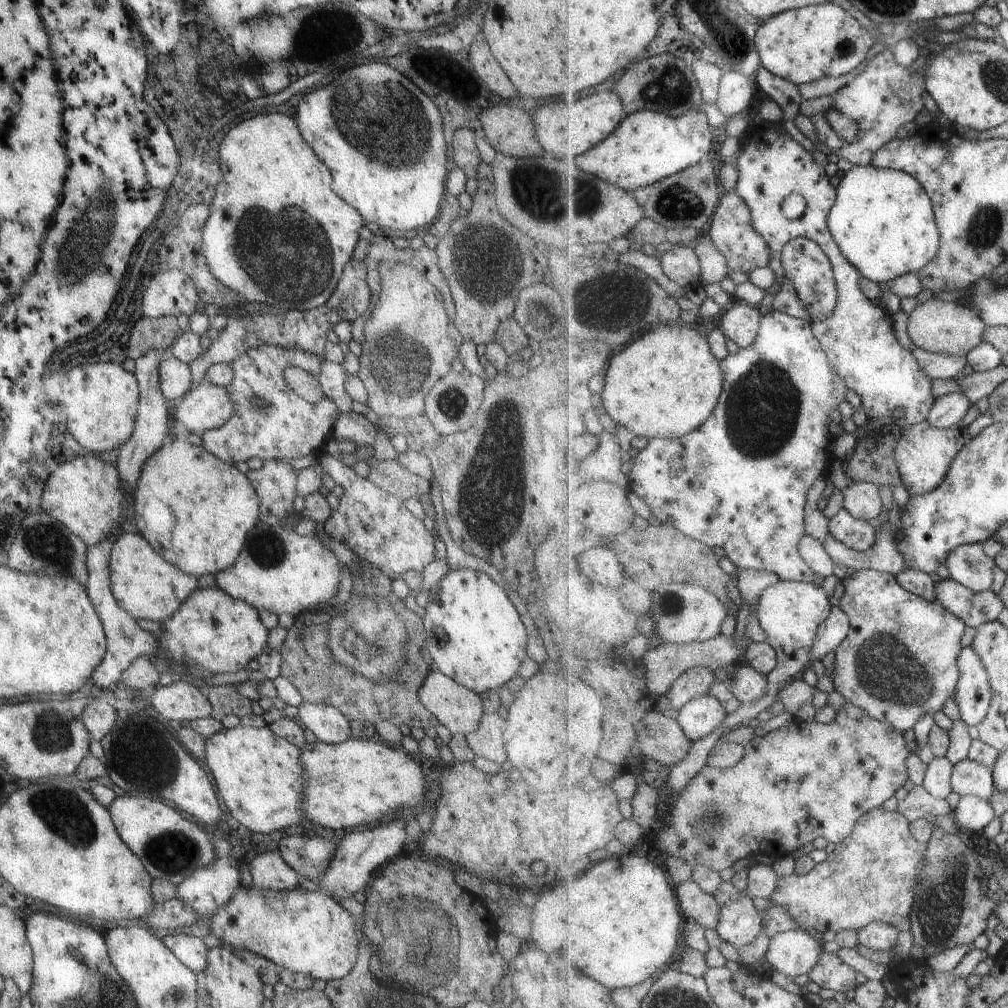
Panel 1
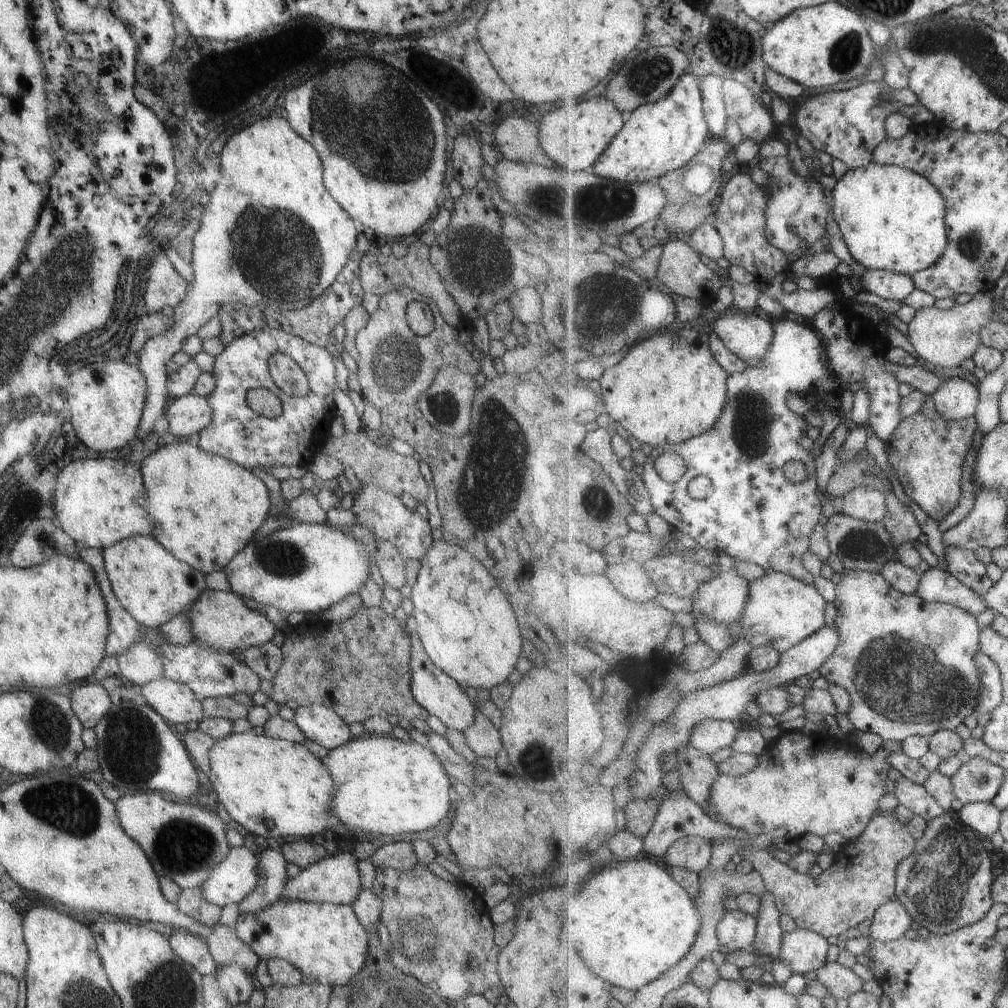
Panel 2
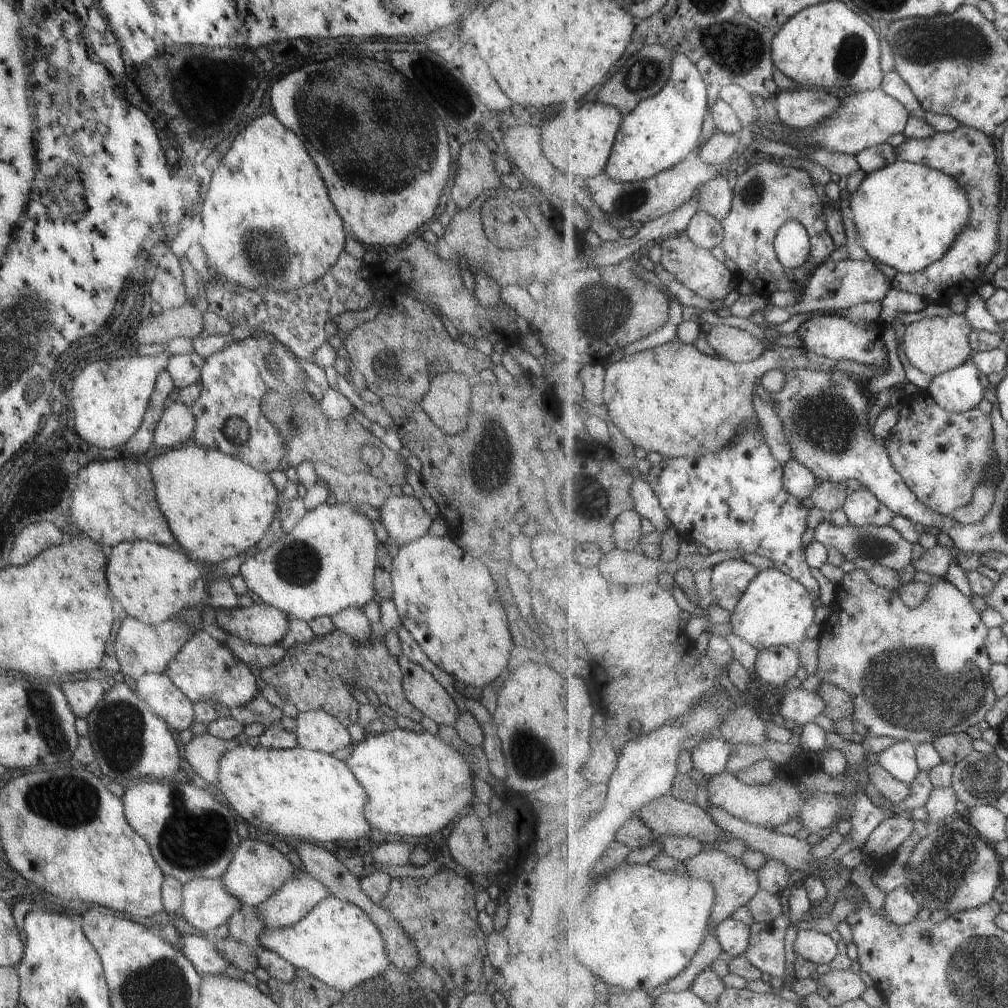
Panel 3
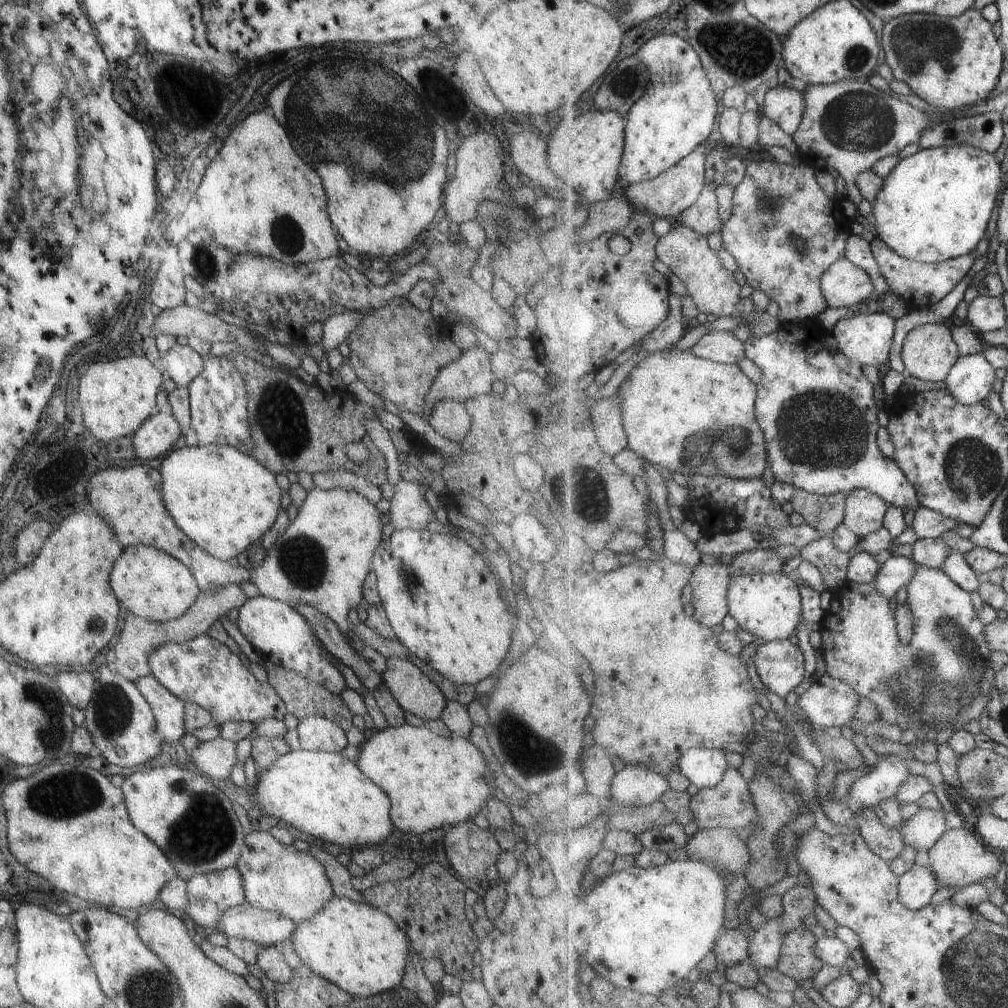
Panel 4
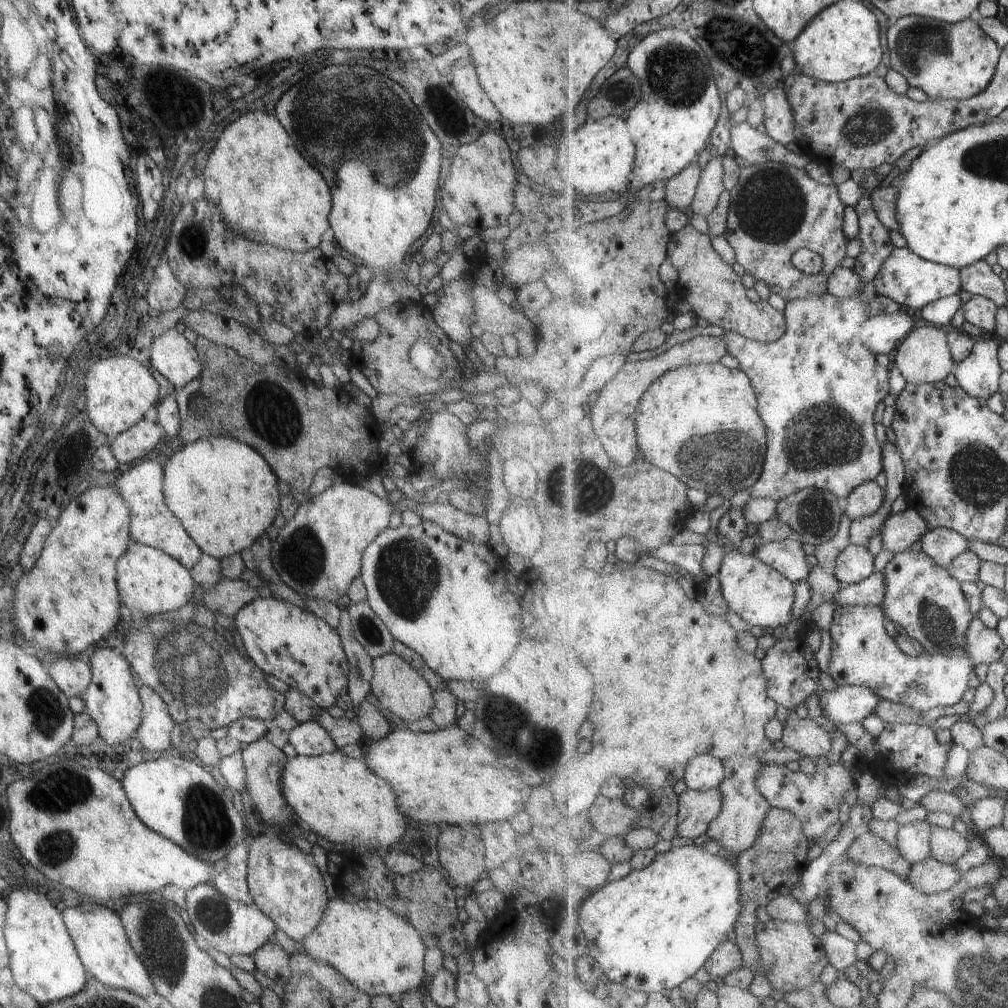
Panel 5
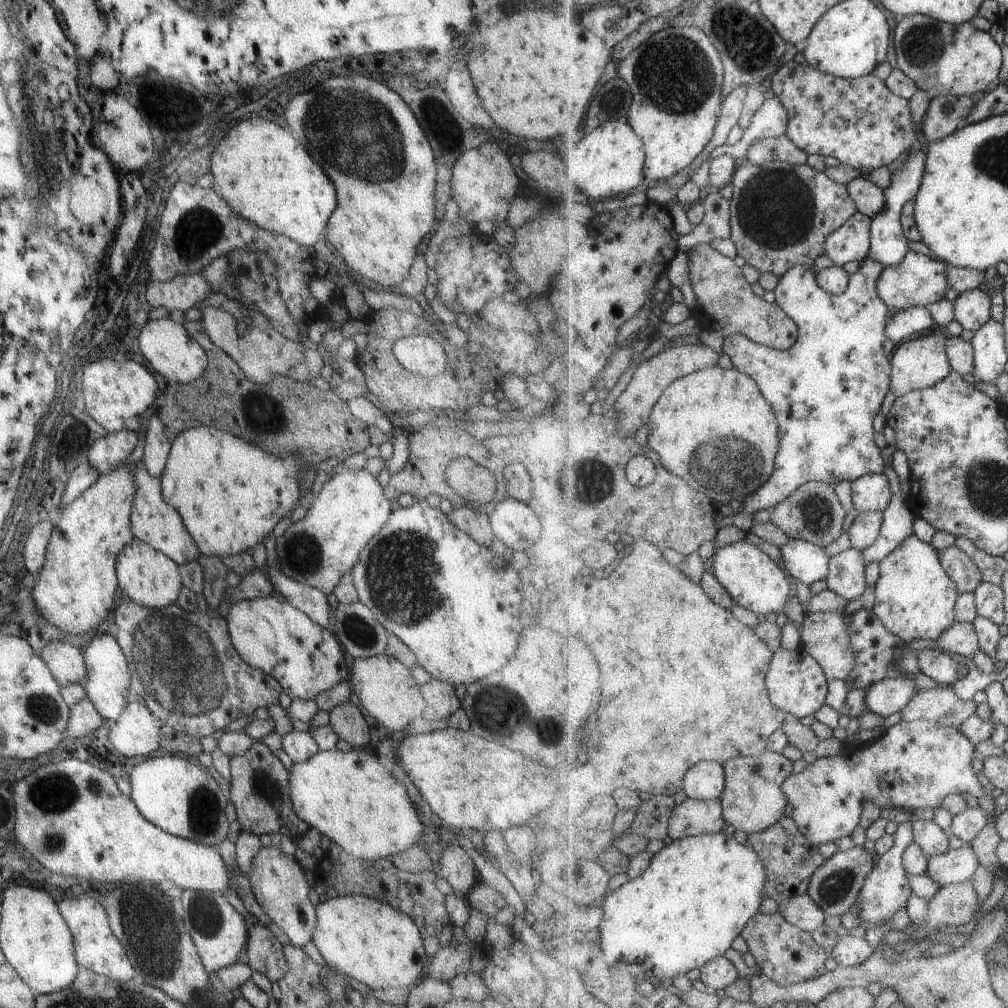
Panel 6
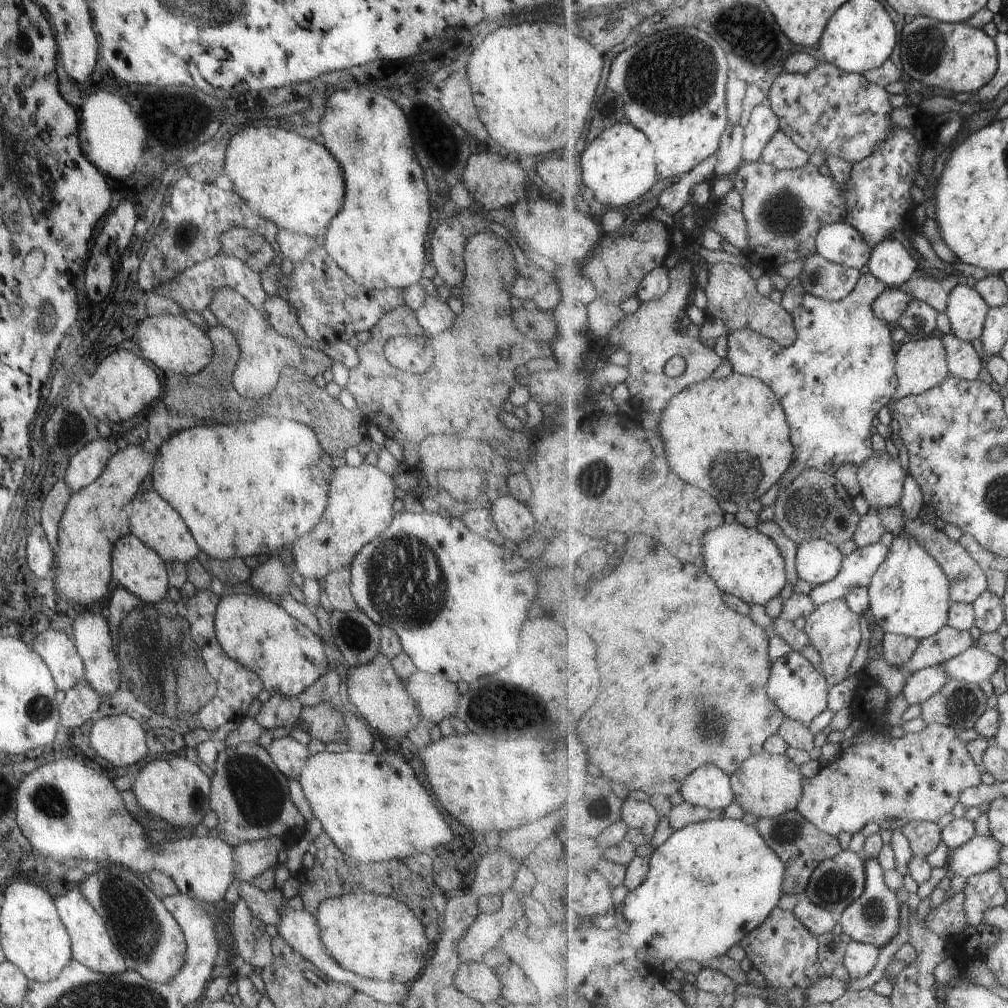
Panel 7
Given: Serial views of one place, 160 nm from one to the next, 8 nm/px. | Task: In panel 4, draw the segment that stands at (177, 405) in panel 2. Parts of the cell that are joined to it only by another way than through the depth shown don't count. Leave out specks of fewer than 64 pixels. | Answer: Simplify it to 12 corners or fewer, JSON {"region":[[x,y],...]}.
{"region":[[153,412],[131,434],[132,461],[158,458],[182,430]]}

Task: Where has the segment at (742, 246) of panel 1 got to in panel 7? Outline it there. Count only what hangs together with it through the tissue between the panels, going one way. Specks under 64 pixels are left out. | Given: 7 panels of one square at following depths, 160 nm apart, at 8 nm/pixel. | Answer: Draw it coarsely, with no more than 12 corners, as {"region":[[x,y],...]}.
{"region":[[813,164],[738,168],[746,256],[769,273],[847,220]]}

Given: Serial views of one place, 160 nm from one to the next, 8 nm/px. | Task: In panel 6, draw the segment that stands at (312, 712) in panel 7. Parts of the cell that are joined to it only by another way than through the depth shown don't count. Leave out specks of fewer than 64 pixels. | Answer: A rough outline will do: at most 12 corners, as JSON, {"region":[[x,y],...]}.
{"region":[[346,701],[326,711],[337,738],[351,748],[370,743],[367,722]]}

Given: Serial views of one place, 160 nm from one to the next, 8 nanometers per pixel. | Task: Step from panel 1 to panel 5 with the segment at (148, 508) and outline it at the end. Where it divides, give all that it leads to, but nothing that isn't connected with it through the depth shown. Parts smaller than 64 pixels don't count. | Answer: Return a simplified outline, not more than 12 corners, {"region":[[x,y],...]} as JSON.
{"region":[[227,436],[183,443],[162,494],[219,560],[272,524],[271,468]]}

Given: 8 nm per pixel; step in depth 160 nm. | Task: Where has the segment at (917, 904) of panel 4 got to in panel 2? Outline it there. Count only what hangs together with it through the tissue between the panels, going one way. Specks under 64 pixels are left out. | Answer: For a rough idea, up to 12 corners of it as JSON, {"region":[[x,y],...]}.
{"region":[[899,900],[876,913],[869,934],[887,943],[903,937],[912,916]]}

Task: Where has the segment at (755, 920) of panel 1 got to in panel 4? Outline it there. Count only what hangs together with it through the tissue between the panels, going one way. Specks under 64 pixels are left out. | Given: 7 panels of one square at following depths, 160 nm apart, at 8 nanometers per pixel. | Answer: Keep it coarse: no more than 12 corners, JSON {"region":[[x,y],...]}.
{"region":[[741,927],[726,930],[714,948],[720,969],[749,961]]}

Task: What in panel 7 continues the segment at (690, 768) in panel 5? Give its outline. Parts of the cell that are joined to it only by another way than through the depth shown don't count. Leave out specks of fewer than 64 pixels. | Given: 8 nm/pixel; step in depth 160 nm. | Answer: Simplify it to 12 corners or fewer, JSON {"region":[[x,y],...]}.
{"region":[[715,765],[684,781],[684,801],[707,810],[735,802],[730,776]]}

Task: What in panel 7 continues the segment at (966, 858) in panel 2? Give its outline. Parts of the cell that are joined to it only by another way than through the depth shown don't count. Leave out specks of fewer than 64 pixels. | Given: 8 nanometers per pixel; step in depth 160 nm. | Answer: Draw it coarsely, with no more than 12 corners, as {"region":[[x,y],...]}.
{"region":[[929,821],[899,826],[915,855],[929,855],[942,843],[942,828]]}

